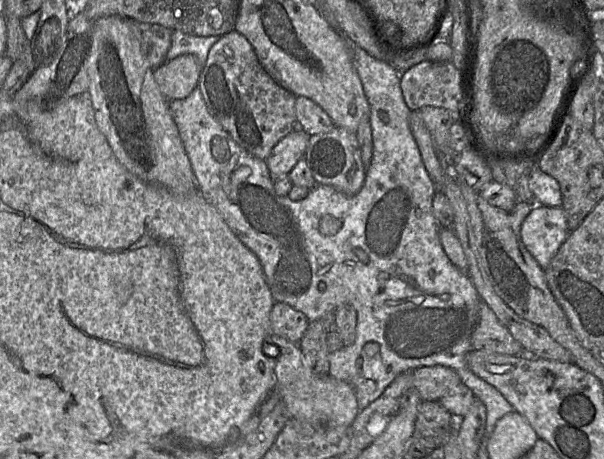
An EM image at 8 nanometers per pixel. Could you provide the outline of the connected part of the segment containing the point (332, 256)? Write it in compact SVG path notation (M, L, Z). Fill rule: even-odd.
M344 34L342 35L351 50L353 64L360 77L364 93L370 106L372 159L369 167L366 169L364 184L357 194L348 196L331 186L316 185L310 189L307 197L301 201L293 201L288 196L278 195L274 189L275 180L271 177L266 162L252 156L236 143L231 135L208 110L199 87L196 87L193 92L184 99L168 101L183 147L190 160L199 190L205 200L218 210L226 224L236 234L240 241L259 259L265 281L275 303L285 303L290 305L294 309L304 313L309 321L321 319L328 314L335 315L336 310L346 304L354 307L357 312L355 341L351 345L345 346L342 349L333 351L329 354L329 372L331 372L333 378L346 381L353 386L360 411L379 398L399 374L413 371L419 367L441 365L455 370L460 377L461 383L467 386L473 392L475 398L485 405L486 415L488 415L486 419L488 425L485 433L486 436L490 438L497 421L504 415L512 412L514 408L494 386L476 376L467 365L466 356L471 350L474 350L471 343L471 337L479 321L479 310L482 300L468 273L461 271L450 261L441 245L439 238L441 226L432 210L433 198L437 191L424 166L419 147L410 130L409 116L411 110L407 106L402 94L400 86L401 74L387 62L375 59L350 38ZM368 343L377 343L379 345L379 352L372 357L366 356L366 354L363 353L365 351L364 348Z

